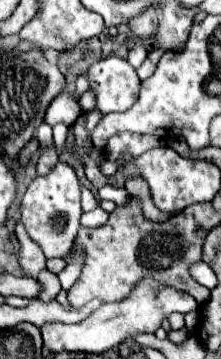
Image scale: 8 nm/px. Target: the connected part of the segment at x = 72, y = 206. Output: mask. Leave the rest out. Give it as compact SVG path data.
M55 165L51 173L37 175L21 203L21 223L27 235L41 247L45 257L67 257L79 233L81 219L81 191L75 169L69 165Z

